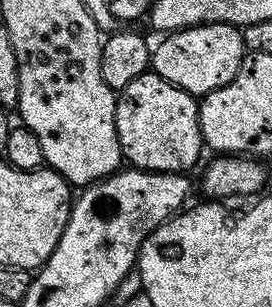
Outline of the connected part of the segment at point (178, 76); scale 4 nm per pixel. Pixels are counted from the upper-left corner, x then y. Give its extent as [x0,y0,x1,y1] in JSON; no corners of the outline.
[151,25,247,95]

